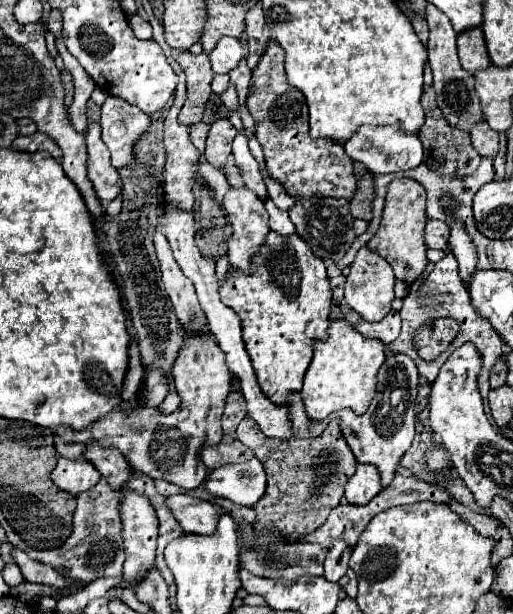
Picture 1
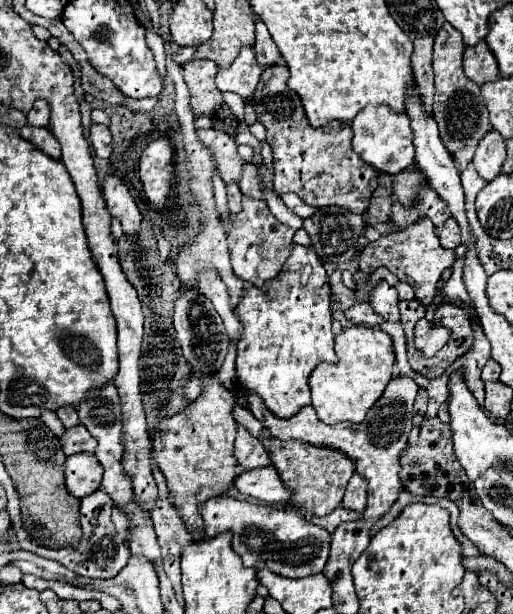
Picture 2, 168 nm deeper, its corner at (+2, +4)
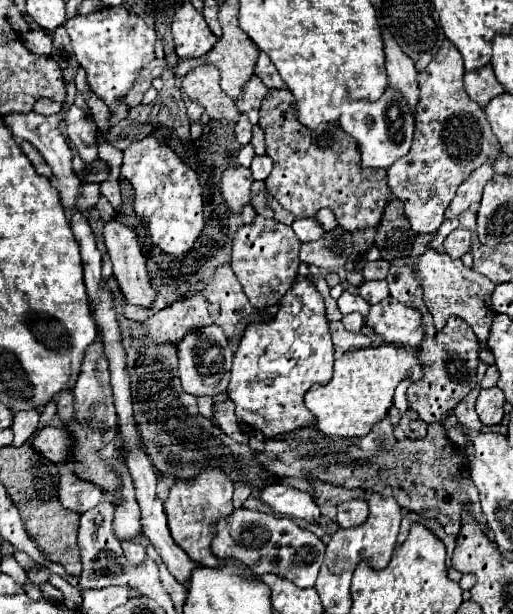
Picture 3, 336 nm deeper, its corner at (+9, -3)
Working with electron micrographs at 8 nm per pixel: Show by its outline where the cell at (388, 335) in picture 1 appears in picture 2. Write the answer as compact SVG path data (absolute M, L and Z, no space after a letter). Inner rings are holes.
M356 303L356 305L352 305L344 315L352 323L366 323L366 325L372 325L372 327L378 327L384 321L378 313L374 313L372 305L368 305L368 303Z

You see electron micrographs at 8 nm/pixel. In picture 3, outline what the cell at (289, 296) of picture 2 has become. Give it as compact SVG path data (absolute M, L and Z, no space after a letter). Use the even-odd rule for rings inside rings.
M297 276L289 292L279 300L279 312L269 322L249 324L241 336L237 352L233 356L231 380L227 386L229 398L235 404L235 414L241 422L251 424L261 430L265 438L277 438L285 432L297 430L313 422L313 414L303 406L303 396L311 388L311 384L327 384L333 374L333 342L329 334L329 324L325 318L323 298L317 292L315 284L309 276Z

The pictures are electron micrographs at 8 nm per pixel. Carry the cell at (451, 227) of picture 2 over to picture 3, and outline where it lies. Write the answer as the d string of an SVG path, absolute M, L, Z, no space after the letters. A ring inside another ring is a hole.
M455 228L443 242L443 248L449 256L453 258L461 258L465 252L469 252L469 244L471 244L471 234L465 228Z

